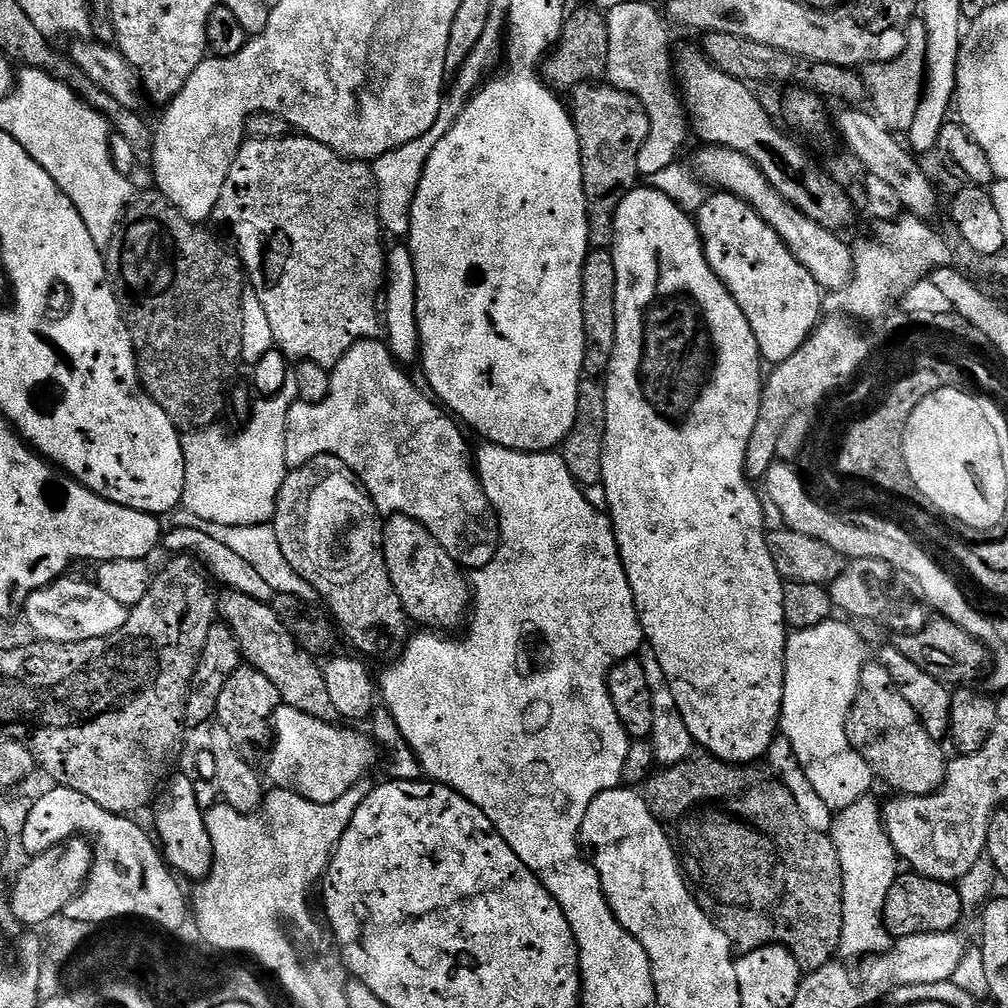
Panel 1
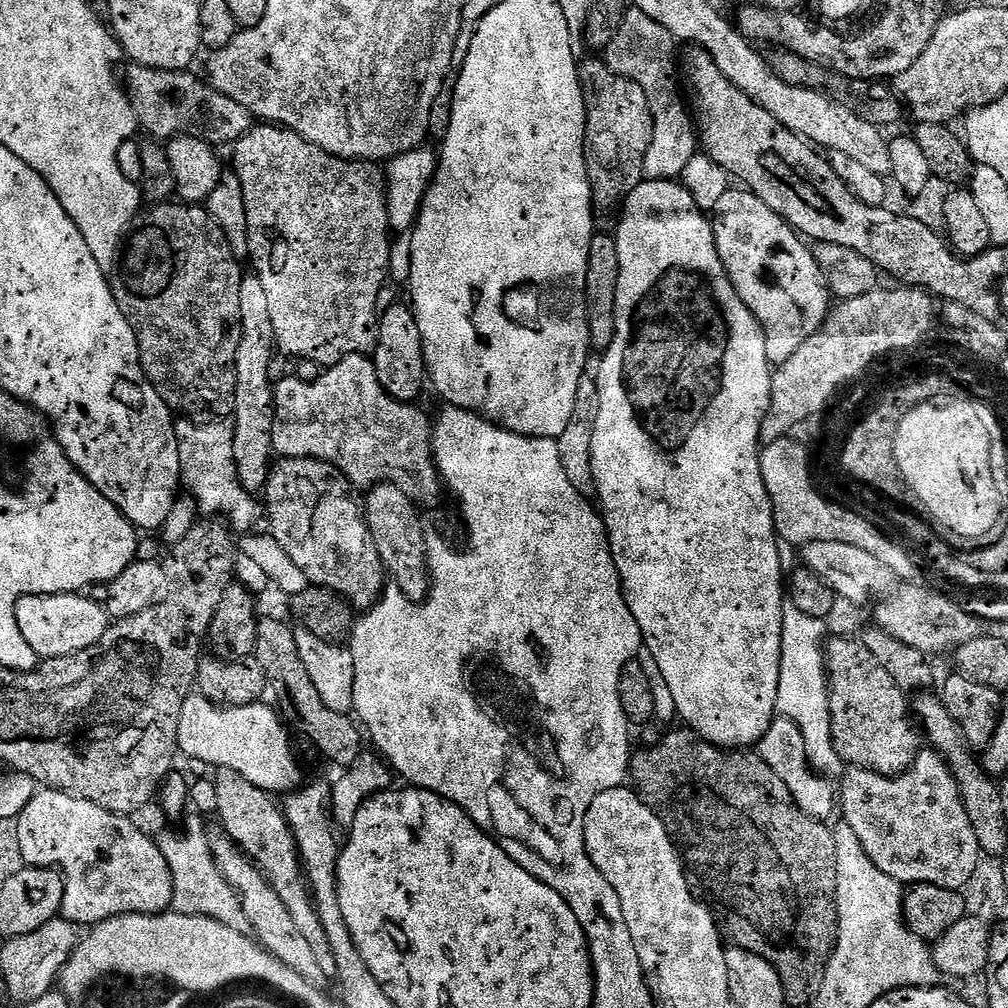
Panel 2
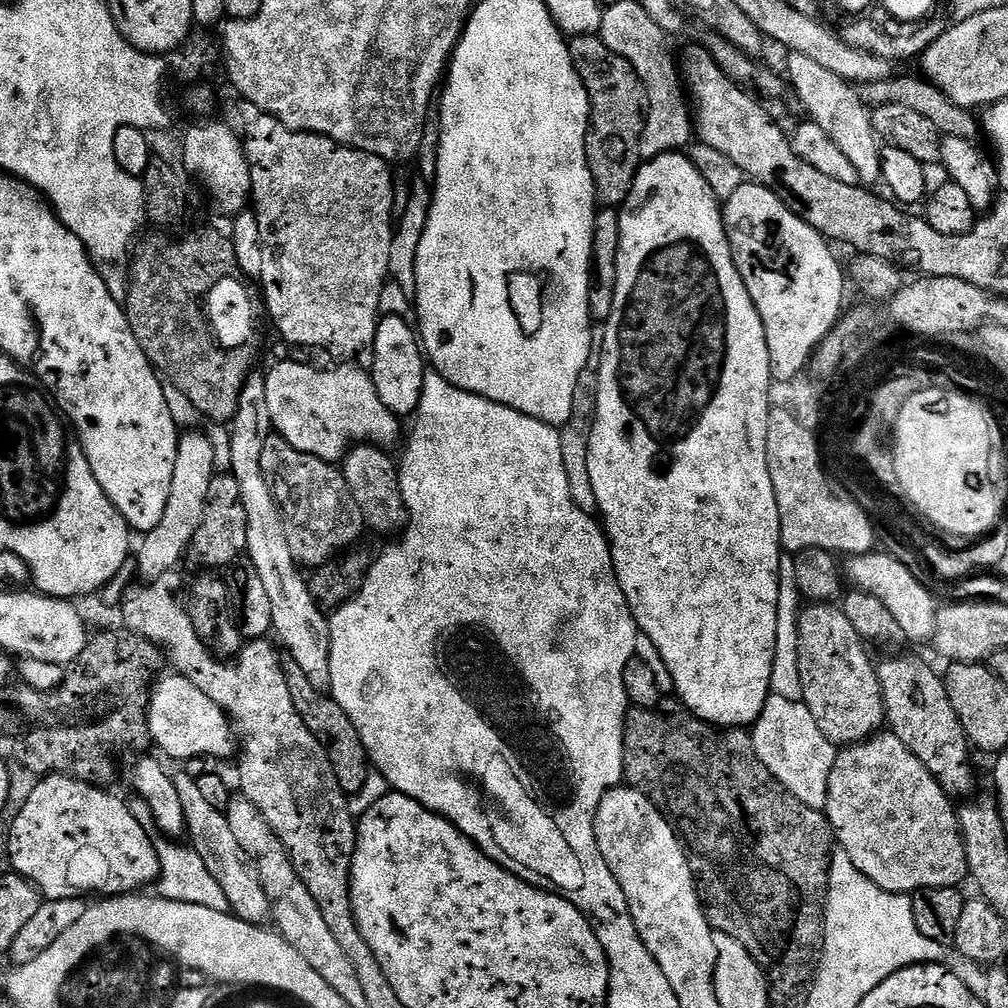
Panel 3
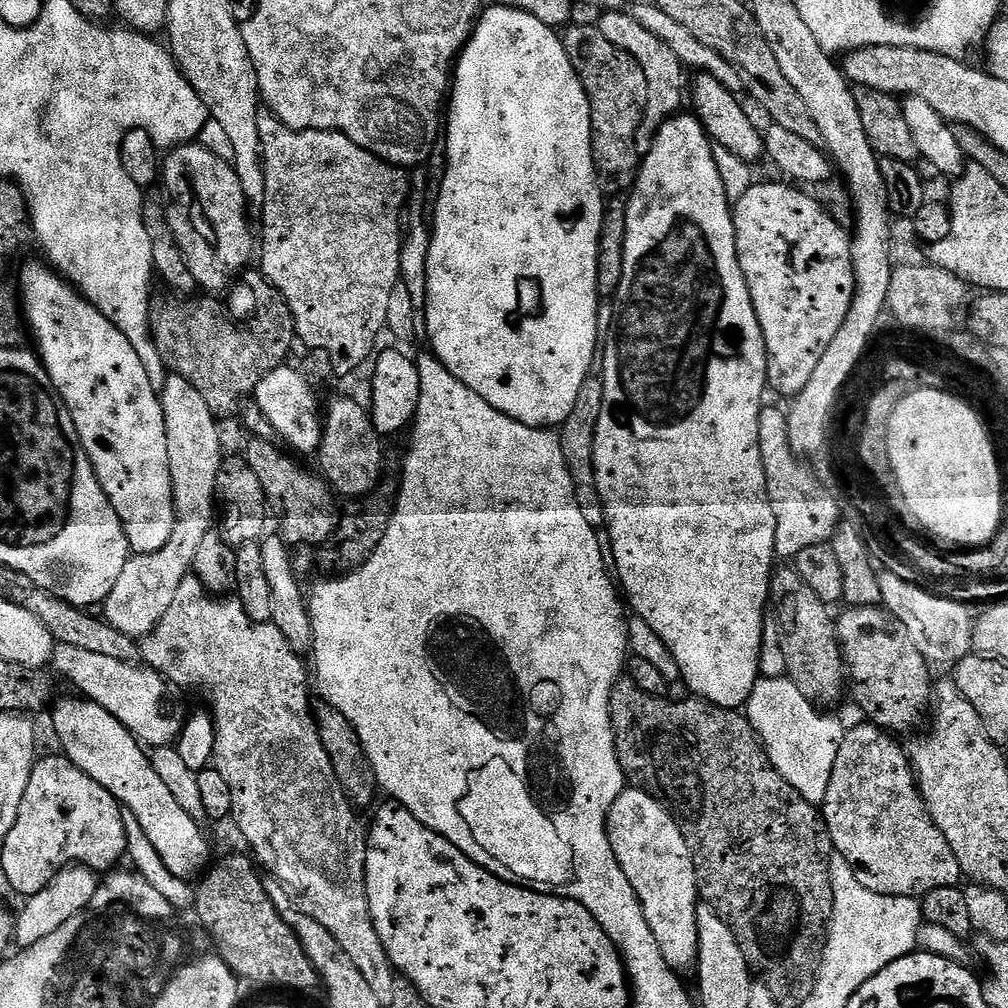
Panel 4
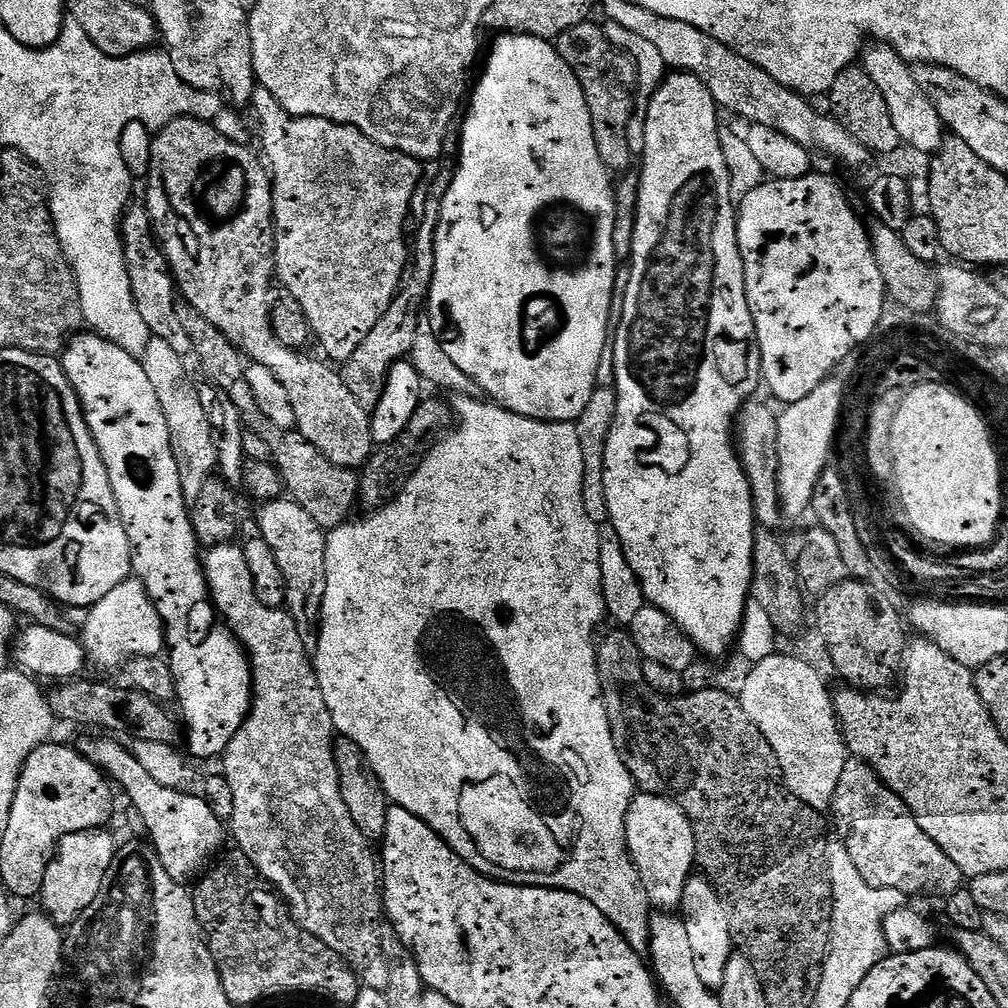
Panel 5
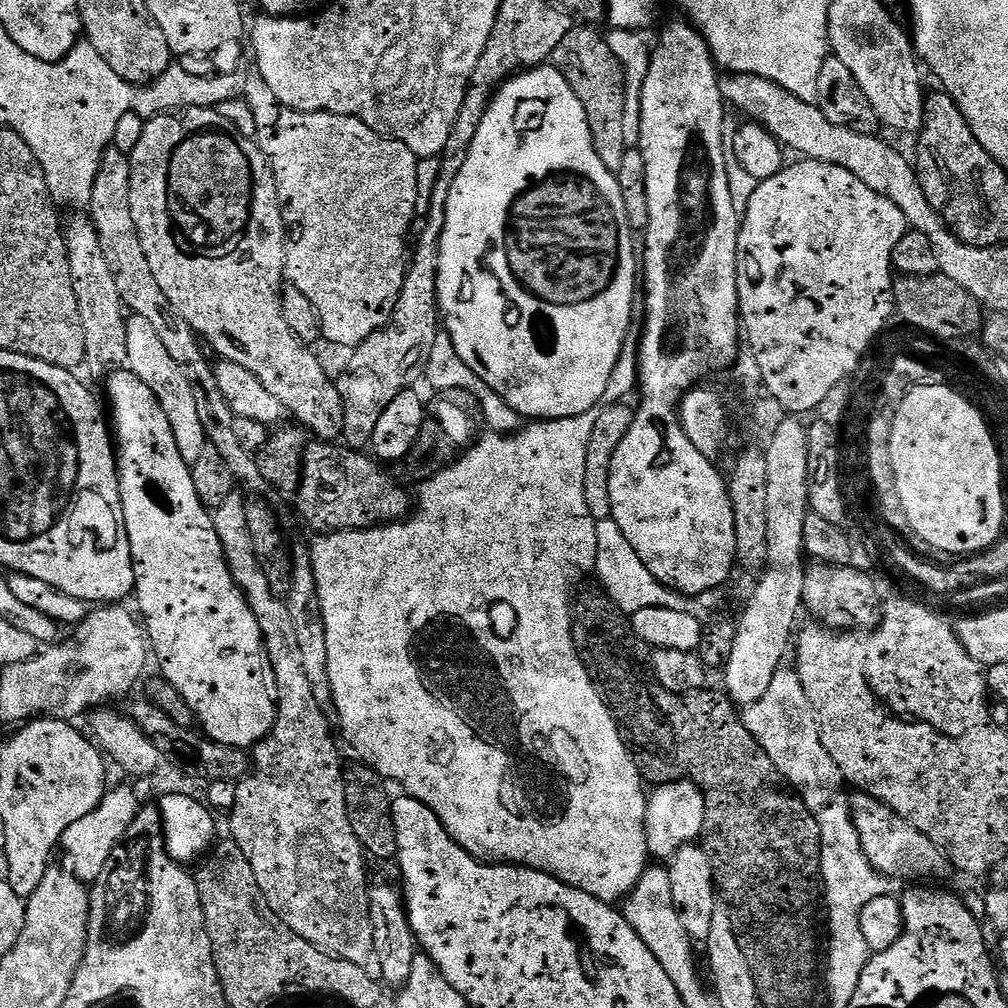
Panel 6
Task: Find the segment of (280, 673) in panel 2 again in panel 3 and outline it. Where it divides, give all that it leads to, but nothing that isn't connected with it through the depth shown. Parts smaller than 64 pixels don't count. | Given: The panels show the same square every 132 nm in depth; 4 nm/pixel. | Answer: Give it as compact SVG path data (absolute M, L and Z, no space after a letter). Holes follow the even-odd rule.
M285 659L282 667L286 682L290 686L290 698L294 698L294 710L298 710L306 730L310 730L310 734L314 734L314 738L324 748L324 753L338 778L340 791L349 798L355 796L358 790L362 790L370 775L368 752L362 746L358 730L354 730L346 710L342 710L342 706L338 706L338 702L332 699L331 695L316 692L314 686L310 686L306 674L298 670L292 659Z

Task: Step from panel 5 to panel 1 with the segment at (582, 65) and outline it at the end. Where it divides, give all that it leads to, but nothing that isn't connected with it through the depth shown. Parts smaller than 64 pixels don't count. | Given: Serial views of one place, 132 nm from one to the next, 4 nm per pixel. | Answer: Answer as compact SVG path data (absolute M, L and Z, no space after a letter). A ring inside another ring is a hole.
M589 82L580 84L570 94L570 111L572 121L576 123L576 133L580 143L582 158L582 182L588 203L588 242L593 249L608 250L616 239L616 211L622 198L637 187L640 176L640 151L644 143L649 143L652 127L648 111L636 96L618 90L607 82Z

